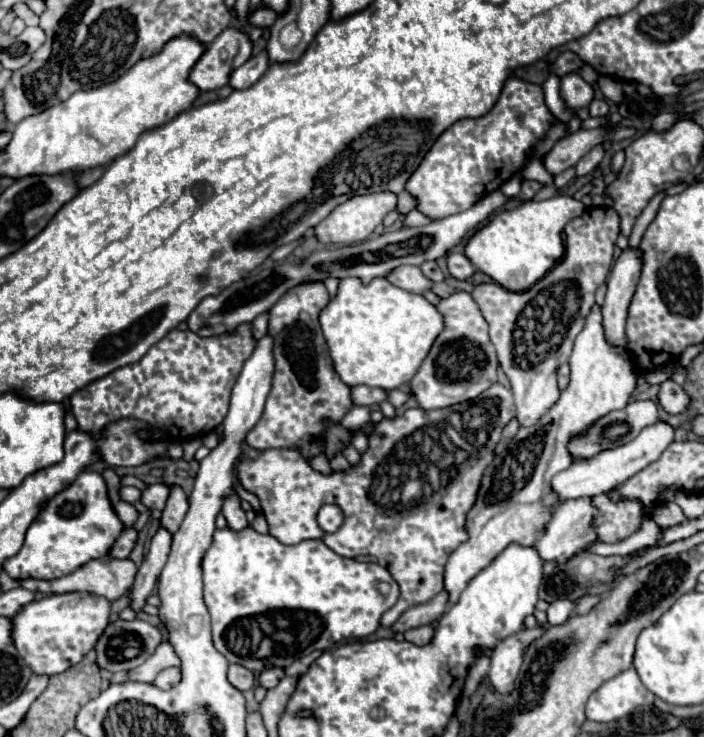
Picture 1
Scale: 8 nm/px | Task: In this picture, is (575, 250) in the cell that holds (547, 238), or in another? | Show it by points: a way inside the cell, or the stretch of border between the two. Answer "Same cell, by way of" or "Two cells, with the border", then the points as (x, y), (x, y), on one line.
Two cells, with the border (493, 281), (512, 292), (524, 292), (524, 290), (531, 288), (562, 259), (565, 252), (564, 228), (570, 220), (581, 216), (587, 208)

